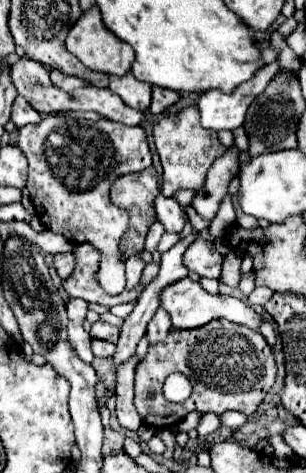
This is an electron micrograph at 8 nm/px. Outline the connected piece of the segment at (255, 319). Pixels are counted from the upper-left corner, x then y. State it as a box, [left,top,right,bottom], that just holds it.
[161,277,263,331]

